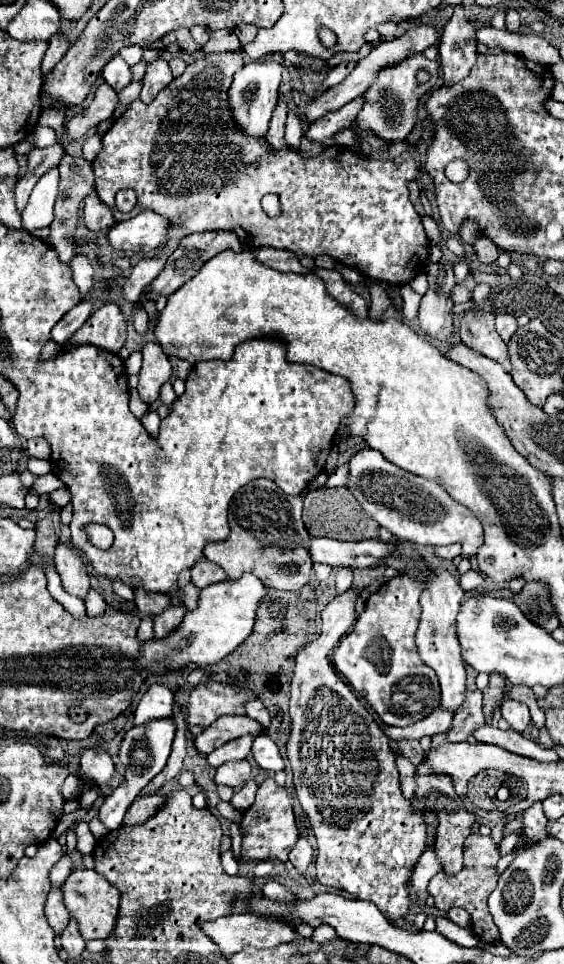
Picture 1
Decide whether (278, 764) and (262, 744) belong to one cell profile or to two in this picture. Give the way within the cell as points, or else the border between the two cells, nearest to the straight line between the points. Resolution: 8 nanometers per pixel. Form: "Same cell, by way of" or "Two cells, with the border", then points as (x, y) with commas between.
Same cell, by way of (269, 747)

